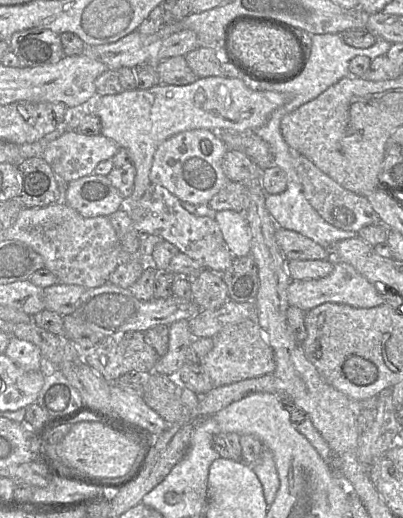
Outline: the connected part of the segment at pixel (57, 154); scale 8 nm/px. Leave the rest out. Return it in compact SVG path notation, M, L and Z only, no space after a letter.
M65 131L51 140L42 153L59 182L69 183L93 174L97 164L111 159L118 145L103 135L82 135Z

